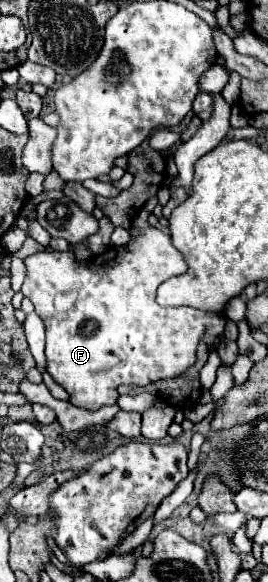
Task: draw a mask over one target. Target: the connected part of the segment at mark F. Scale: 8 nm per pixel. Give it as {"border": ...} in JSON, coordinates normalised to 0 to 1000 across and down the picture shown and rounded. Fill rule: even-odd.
{"border":[[[522,363],[500,376],[500,393],[515,393],[515,411],[500,407],[455,424],[403,424],[328,452],[299,452],[265,430],[149,431],[90,445],[97,479],[82,486],[82,503],[127,521],[134,538],[172,562],[179,641],[261,675],[261,692],[321,706],[433,696],[433,668],[448,662],[552,662],[597,651],[664,648],[731,624],[746,582],[813,593],[836,576],[843,552],[821,541],[754,538],[716,527],[597,527],[582,521],[590,490],[642,473],[687,469],[701,459],[679,435],[642,424],[634,404],[552,387],[552,363]]]}

